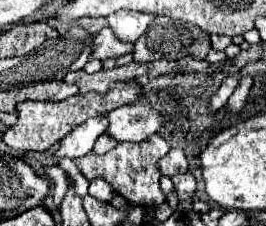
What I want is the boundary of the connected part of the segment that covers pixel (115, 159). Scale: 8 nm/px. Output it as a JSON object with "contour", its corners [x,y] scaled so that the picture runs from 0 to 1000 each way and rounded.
{"contour":[[[571,597],[571,615],[549,615],[526,633],[459,624],[421,668],[406,668],[398,686],[331,677],[308,704],[286,704],[286,739],[331,801],[346,801],[361,783],[383,783],[391,801],[406,801],[421,819],[429,854],[459,863],[489,898],[602,907],[624,889],[624,872],[617,872],[602,810],[594,810],[609,783],[594,712],[632,677],[632,659],[639,659],[639,633],[624,615],[609,615],[602,597]]]}

